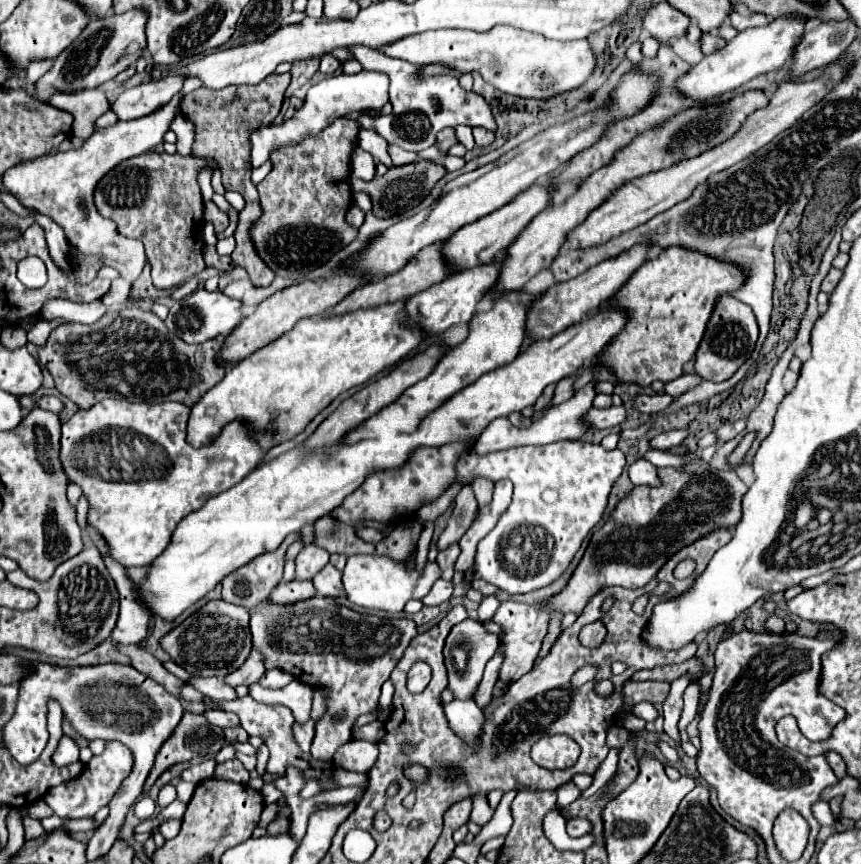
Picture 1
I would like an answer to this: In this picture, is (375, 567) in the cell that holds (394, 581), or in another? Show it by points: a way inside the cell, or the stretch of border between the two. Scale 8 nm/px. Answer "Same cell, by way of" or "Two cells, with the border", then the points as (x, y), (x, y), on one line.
Same cell, by way of (382, 586)

